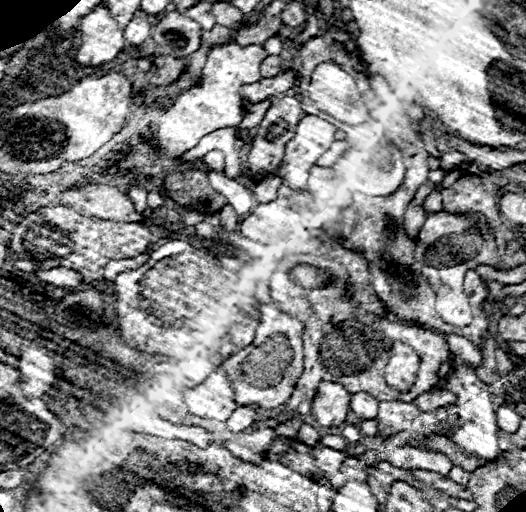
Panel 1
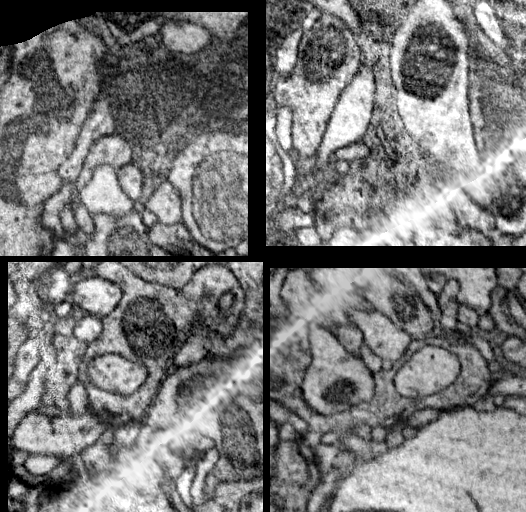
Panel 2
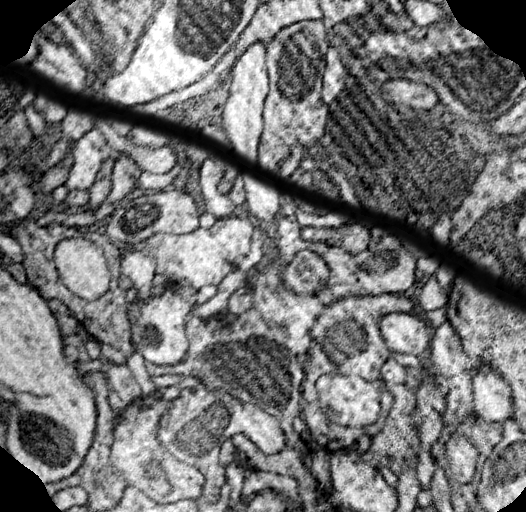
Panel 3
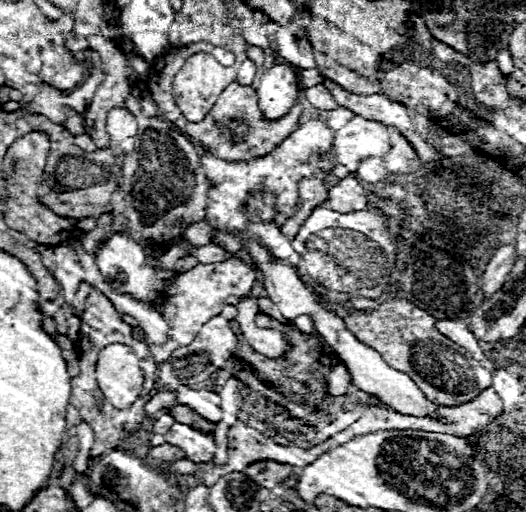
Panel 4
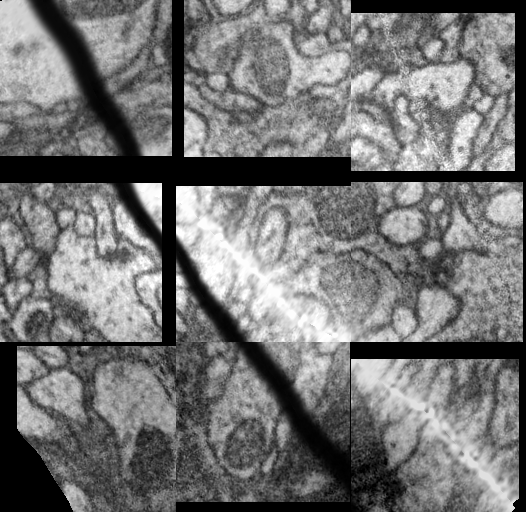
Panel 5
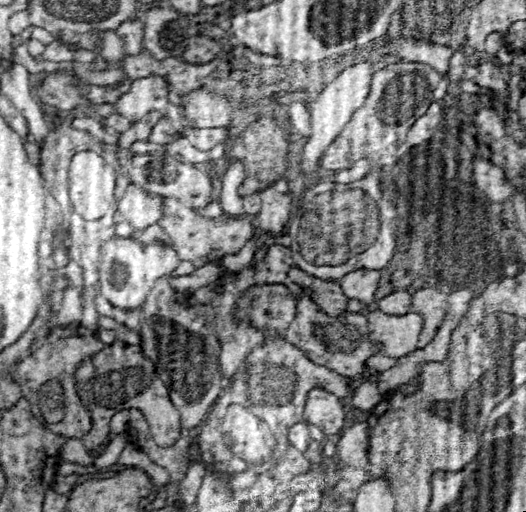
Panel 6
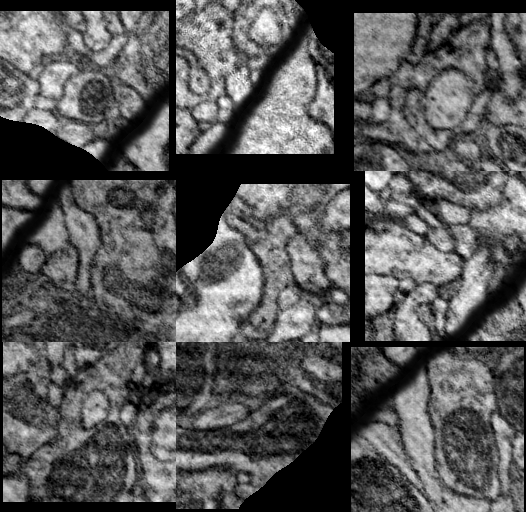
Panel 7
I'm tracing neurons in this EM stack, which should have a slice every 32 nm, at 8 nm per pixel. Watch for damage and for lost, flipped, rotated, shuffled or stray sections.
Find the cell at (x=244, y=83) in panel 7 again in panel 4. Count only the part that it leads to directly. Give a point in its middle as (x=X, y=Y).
(x=256, y=34)

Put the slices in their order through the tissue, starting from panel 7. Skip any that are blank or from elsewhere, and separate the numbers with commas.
7, 4, 3, 6, 2, 1, 5

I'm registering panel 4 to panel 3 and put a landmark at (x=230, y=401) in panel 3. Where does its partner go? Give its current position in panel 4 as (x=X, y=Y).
(x=120, y=173)

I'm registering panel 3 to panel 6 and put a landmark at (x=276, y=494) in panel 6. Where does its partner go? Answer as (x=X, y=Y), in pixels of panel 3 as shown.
(x=399, y=439)

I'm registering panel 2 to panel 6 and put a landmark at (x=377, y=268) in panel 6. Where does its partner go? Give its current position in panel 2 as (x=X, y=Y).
(x=169, y=182)

